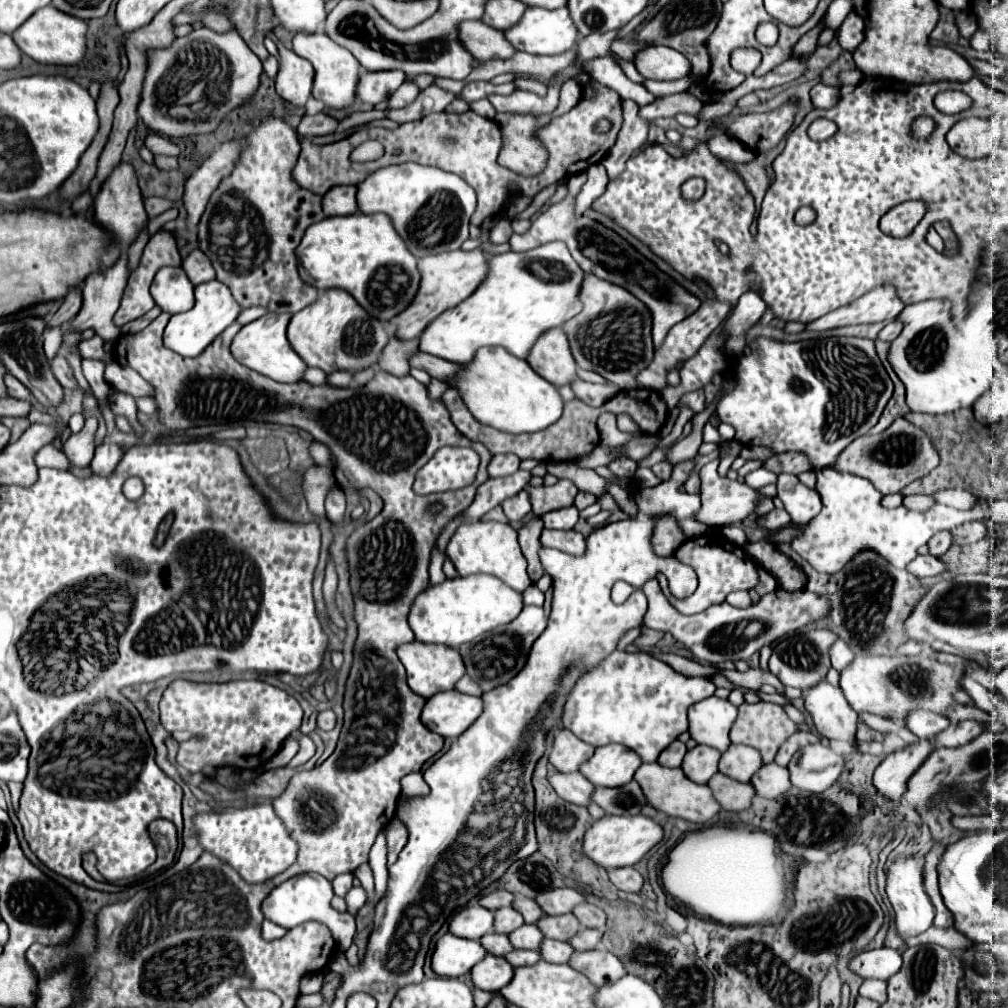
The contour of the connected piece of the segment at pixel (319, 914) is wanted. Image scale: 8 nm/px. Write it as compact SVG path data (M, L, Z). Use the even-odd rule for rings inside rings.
M300 874L300 876L294 876L294 878L288 878L286 882L282 882L280 886L276 886L268 896L266 900L262 902L262 912L264 912L264 918L290 930L298 924L304 924L304 922L310 922L310 920L316 920L316 922L322 922L330 928L336 944L340 950L348 950L348 946L352 944L352 938L354 938L354 932L356 932L356 924L354 924L354 916L352 914L340 914L340 912L334 912L334 908L330 906L330 900L332 900L334 892L332 892L332 884L324 878L324 876L318 876L318 874Z

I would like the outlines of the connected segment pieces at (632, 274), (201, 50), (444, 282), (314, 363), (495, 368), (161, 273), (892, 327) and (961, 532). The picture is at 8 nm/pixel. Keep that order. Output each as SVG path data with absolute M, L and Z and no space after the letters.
M586 172L570 176L568 178L568 188L570 188L568 198L562 200L560 204L550 206L546 212L542 212L532 222L532 228L526 234L512 234L510 248L514 252L526 252L526 250L532 250L550 240L564 240L570 254L574 256L574 260L580 264L580 268L586 274L596 274L602 280L608 280L612 284L618 284L618 286L630 290L630 294L638 296L650 308L650 312L654 316L652 338L654 338L654 344L660 346L664 334L668 334L668 330L674 324L682 322L684 318L694 314L694 310L698 310L700 300L696 296L692 296L690 292L686 292L682 286L678 286L674 280L670 280L666 274L658 274L656 266L652 262L648 262L642 254L638 254L616 232L604 228L602 224L598 224L596 220L590 220L586 216L574 218L574 196L580 192L584 182L586 182Z
M202 26L192 30L184 38L176 38L168 48L150 50L148 56L150 56L148 68L138 102L138 116L142 118L146 128L170 138L212 134L226 118L226 114L232 112L234 108L248 104L260 86L262 60L248 48L248 44L242 40L238 30L228 30L224 34L218 34Z
M476 248L472 252L454 250L454 252L442 252L442 254L420 258L418 260L418 270L422 274L420 288L418 288L414 300L410 302L410 306L406 306L406 310L402 310L402 314L390 318L390 324L396 328L394 336L398 340L418 338L420 332L426 328L426 324L432 318L442 314L442 310L448 310L454 304L460 304L464 298L468 298L478 288L482 278L486 278L486 262L488 262L488 256L480 248Z
M332 288L320 290L318 300L296 312L288 324L288 342L292 350L310 366L326 374L336 370L358 372L378 364L378 358L390 336L378 318L372 318L348 292Z
M480 348L474 360L462 366L448 386L458 390L466 408L478 422L504 432L538 432L562 416L564 402L556 386L538 376L526 360L502 348Z
M160 268L150 290L156 306L166 314L186 312L194 306L194 284L182 268Z
M894 320L894 322L890 322L890 324L886 324L884 328L882 328L882 332L880 332L880 340L886 340L886 342L892 342L898 334L902 332L902 322L898 322L898 320Z
M966 522L966 524L952 528L950 532L952 532L952 544L954 546L966 546L966 544L982 540L986 536L988 528L984 526L984 522Z

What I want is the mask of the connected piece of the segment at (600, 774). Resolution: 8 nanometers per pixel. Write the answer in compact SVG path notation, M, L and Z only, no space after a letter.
M608 744L596 748L594 756L580 766L580 772L594 786L624 786L632 780L634 772L640 768L642 760L638 754L622 744Z

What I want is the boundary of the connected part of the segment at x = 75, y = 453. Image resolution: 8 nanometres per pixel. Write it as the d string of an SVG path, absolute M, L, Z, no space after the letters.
M90 416L90 418L86 418L86 426L84 426L84 430L82 430L82 432L71 434L68 440L63 444L63 452L66 454L66 456L68 456L68 459L70 460L72 467L86 468L88 467L88 464L90 464L92 460L92 448L91 448L92 446L91 444L89 444L89 441L91 441L90 443L92 443L93 445L93 455L94 455L95 444L93 442L93 439L94 439L94 432L96 432L96 428L98 428L98 418L96 418L96 416Z

